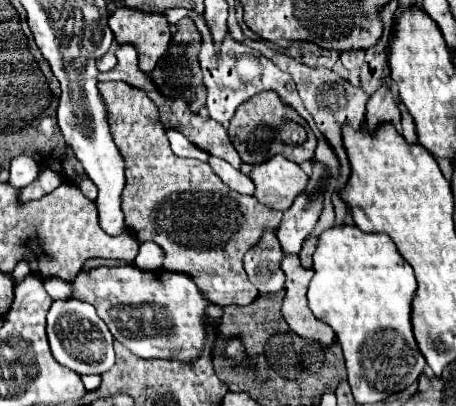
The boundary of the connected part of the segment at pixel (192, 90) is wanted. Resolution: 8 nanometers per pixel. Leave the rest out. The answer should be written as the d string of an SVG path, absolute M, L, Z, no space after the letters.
M183 19L183 21L177 23L175 35L171 37L167 53L161 57L161 63L157 63L157 67L149 73L151 81L155 83L155 87L165 97L187 101L189 109L193 113L197 113L205 105L205 89L201 87L201 67L197 67L199 49L201 49L201 35L199 35L199 31L193 27L193 23L189 19Z

